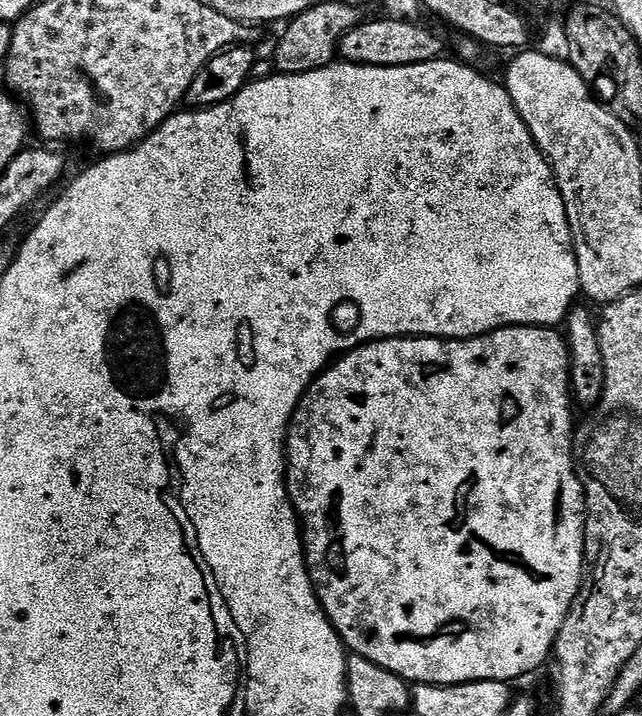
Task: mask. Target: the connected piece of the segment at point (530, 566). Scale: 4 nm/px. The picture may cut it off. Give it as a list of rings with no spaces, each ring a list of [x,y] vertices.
[[[525,326],[522,328],[500,328],[496,332],[488,332],[485,336],[475,336],[469,340],[442,340],[434,336],[418,336],[415,338],[393,338],[391,340],[373,340],[371,344],[362,344],[351,352],[343,353],[335,362],[328,365],[309,386],[304,397],[298,402],[296,413],[288,424],[286,437],[286,479],[288,496],[292,499],[292,507],[300,521],[304,537],[304,560],[308,564],[308,577],[320,600],[328,621],[339,634],[345,649],[353,656],[361,656],[382,670],[390,670],[403,680],[417,684],[469,684],[475,680],[503,680],[513,682],[519,676],[528,676],[540,667],[549,663],[553,655],[556,639],[562,630],[562,622],[566,622],[566,614],[570,614],[570,606],[580,592],[584,582],[586,565],[584,562],[584,487],[580,475],[576,473],[574,459],[574,423],[572,424],[572,386],[568,373],[568,341],[555,327]]]

